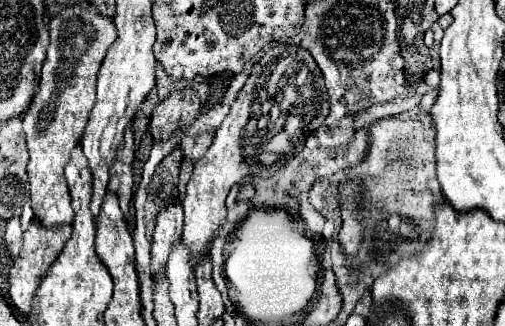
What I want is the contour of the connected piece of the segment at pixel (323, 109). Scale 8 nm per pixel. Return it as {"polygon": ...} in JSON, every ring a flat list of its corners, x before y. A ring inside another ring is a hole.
{"polygon":[[272,43,266,51,260,53,260,57,256,57,252,73,238,93,230,115,226,117,226,121,222,121,208,153,194,165,194,173,188,181,186,197,182,201,182,243,190,251,192,267,208,255,214,237,226,221,224,201,228,191,250,175,276,175,278,169,282,169,304,149,306,139,328,117,328,109,330,105,326,97,324,77,306,49]]}

